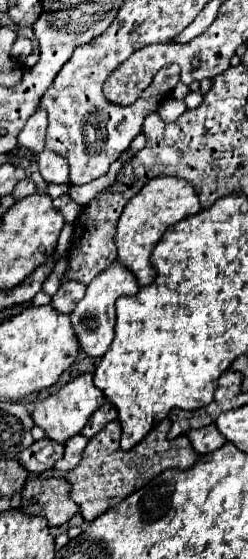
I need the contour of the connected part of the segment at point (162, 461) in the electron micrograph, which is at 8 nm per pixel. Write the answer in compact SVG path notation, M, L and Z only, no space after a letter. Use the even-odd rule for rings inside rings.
M109 422L99 434L95 434L85 452L83 460L75 470L69 470L67 474L55 468L52 476L63 477L71 484L71 498L81 506L81 514L87 522L93 522L103 512L107 512L111 506L119 504L123 498L151 482L155 476L169 468L181 468L187 470L187 466L193 466L197 460L197 452L193 450L189 438L183 434L175 440L167 440L167 422L157 424L143 442L139 442L133 450L123 452L119 446L119 422Z

